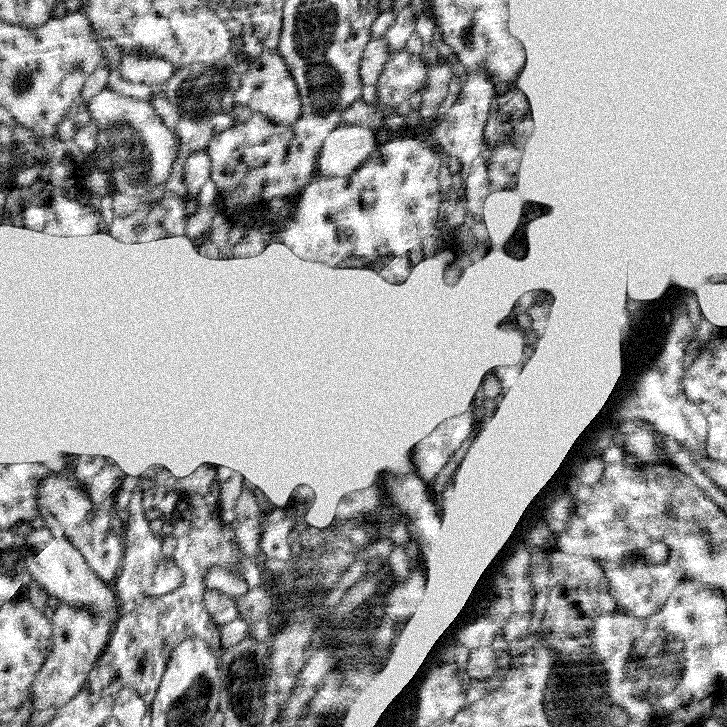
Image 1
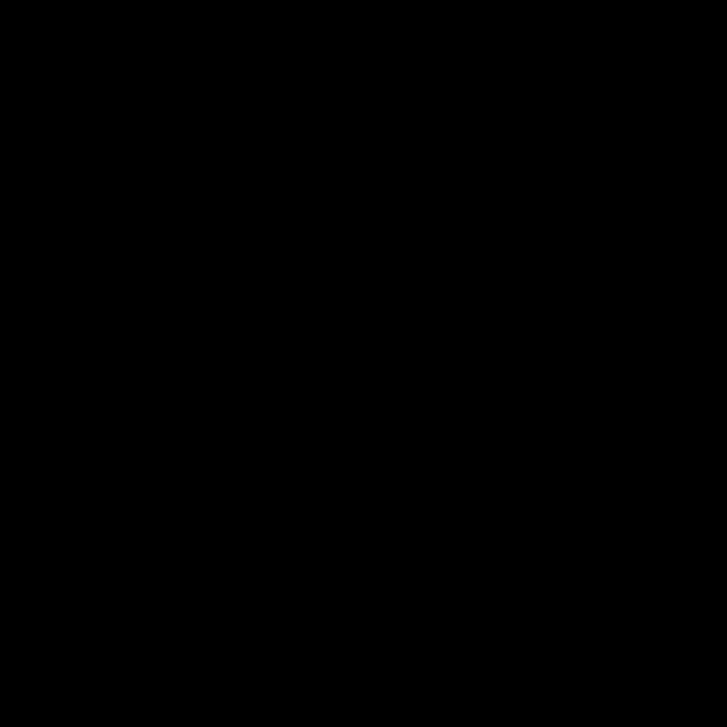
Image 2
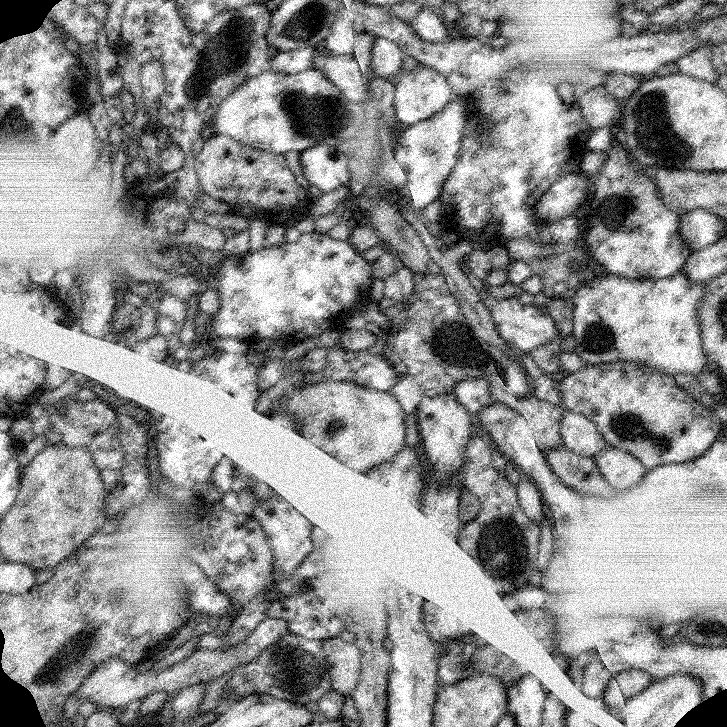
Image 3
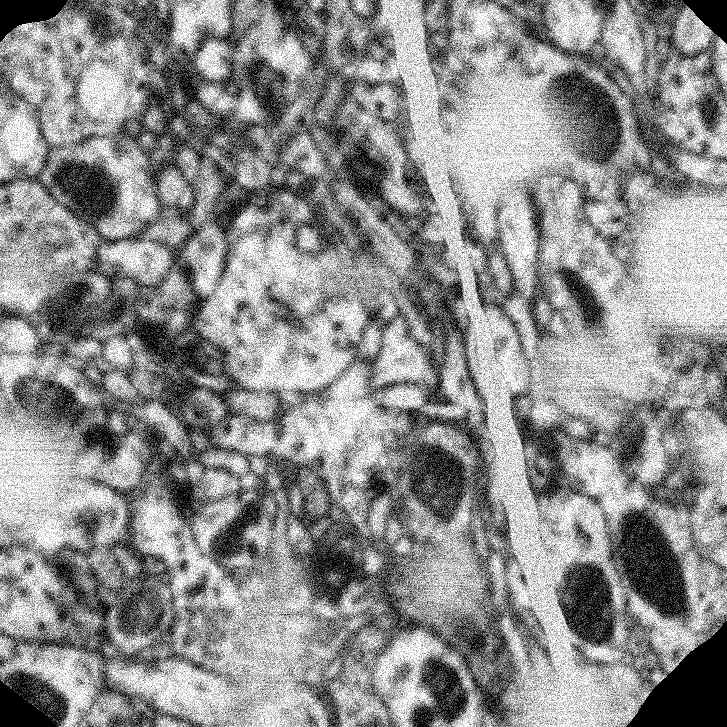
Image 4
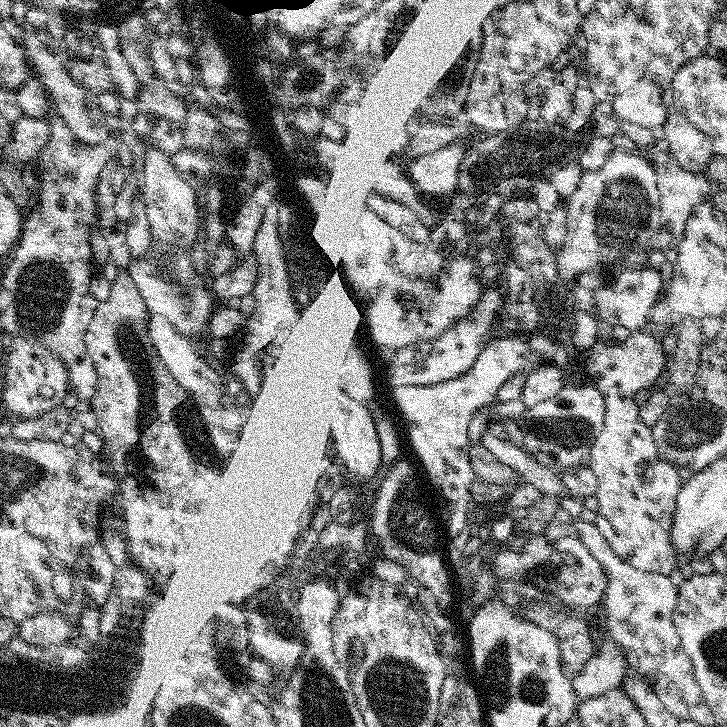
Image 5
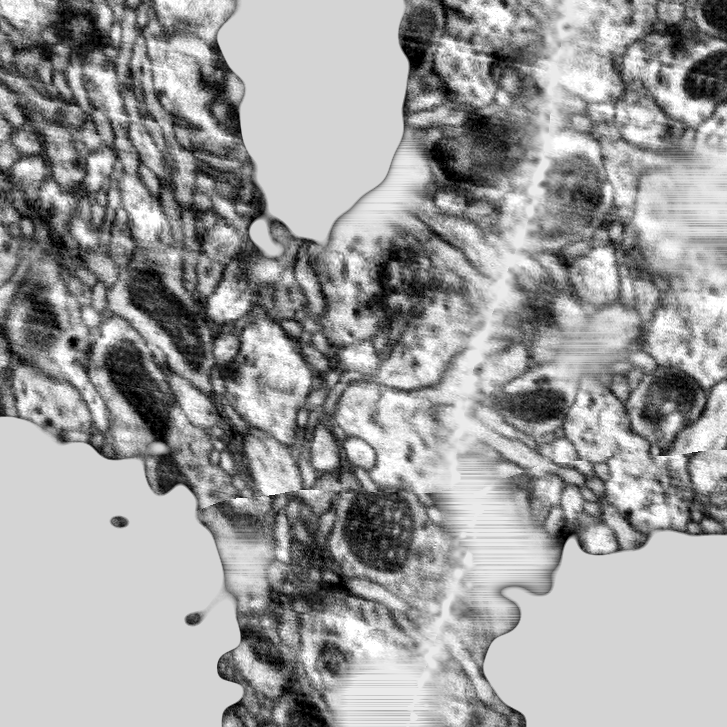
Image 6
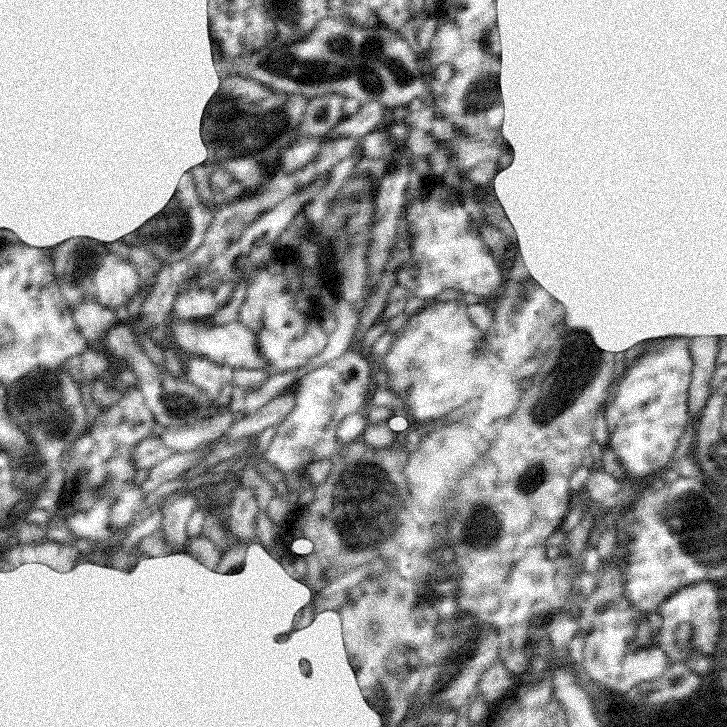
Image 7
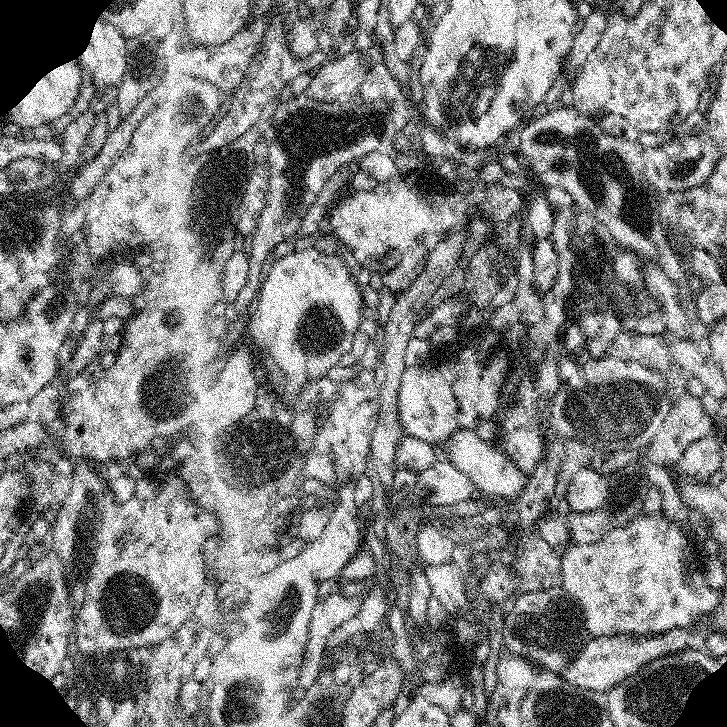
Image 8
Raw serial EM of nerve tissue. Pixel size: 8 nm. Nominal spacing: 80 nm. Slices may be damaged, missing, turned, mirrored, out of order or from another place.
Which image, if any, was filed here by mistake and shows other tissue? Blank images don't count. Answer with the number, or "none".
3

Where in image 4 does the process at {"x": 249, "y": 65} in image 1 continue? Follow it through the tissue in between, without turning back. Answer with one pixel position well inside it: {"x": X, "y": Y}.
{"x": 147, "y": 262}

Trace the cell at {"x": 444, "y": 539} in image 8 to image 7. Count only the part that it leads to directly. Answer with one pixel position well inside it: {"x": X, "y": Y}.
{"x": 181, "y": 439}

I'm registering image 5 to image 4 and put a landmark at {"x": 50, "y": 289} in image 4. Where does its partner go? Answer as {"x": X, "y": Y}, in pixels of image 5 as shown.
{"x": 537, "y": 120}

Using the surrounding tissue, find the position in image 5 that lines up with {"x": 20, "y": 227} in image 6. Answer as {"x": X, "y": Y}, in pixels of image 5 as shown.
{"x": 31, "y": 190}

